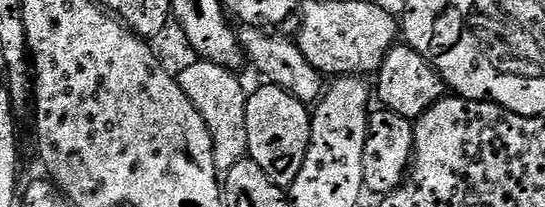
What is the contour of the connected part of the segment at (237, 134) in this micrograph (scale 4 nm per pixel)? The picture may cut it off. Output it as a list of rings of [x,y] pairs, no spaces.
[[[198,60],[190,68],[178,75],[182,92],[198,108],[210,136],[214,140],[214,162],[217,171],[227,172],[238,164],[238,160],[248,157],[248,137],[246,136],[246,104],[248,94],[233,71],[213,62]]]

